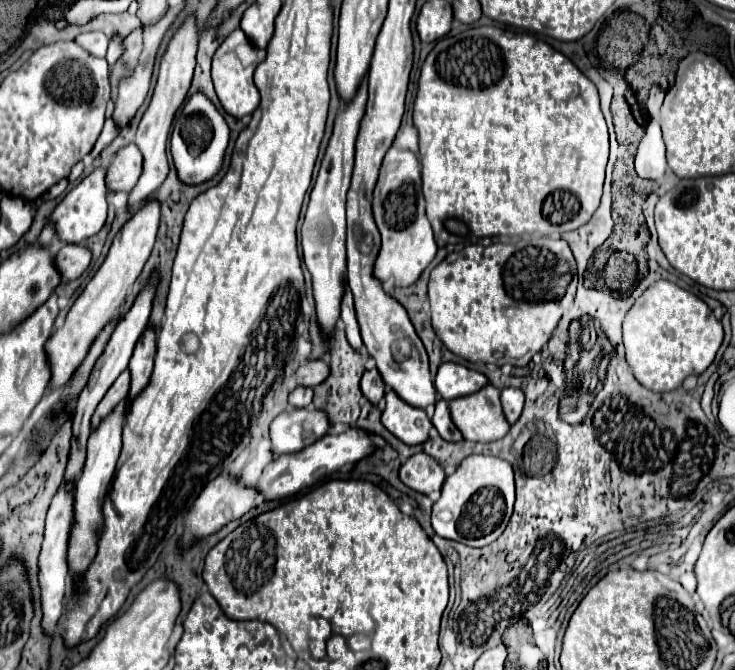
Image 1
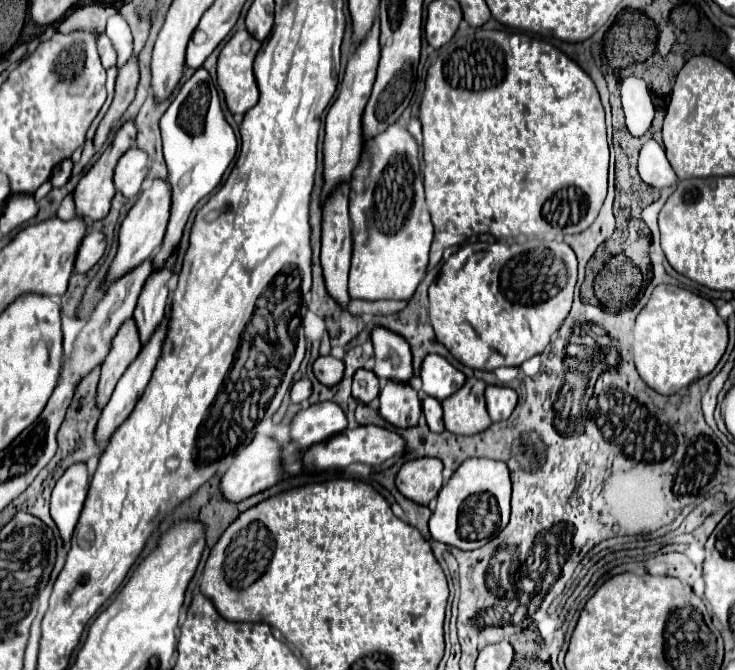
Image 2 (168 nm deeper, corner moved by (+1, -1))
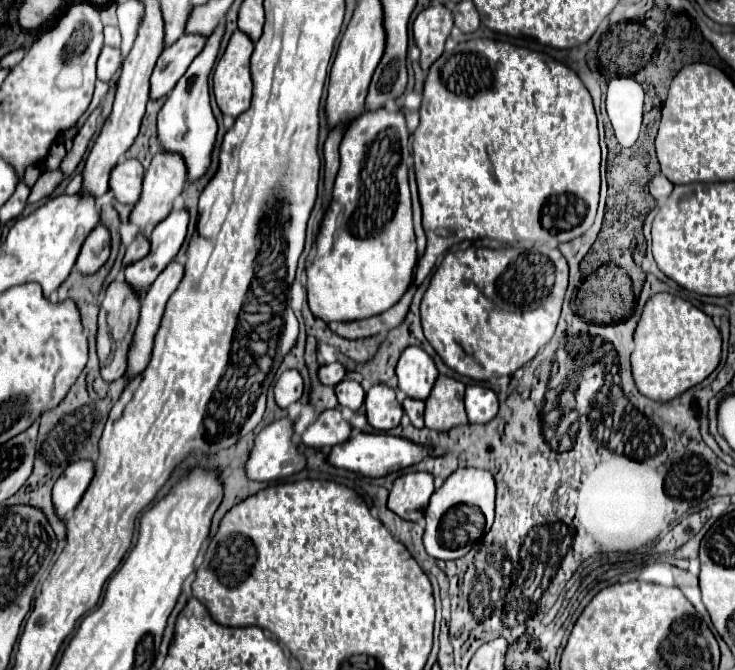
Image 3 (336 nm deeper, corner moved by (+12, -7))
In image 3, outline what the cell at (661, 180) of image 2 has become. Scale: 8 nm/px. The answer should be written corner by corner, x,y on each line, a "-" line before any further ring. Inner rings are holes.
656,174
656,176
648,182
648,190
650,190
650,194
652,194
656,200
666,200
666,198
670,196
672,188
674,188
674,184
672,184
668,178
664,178
662,174

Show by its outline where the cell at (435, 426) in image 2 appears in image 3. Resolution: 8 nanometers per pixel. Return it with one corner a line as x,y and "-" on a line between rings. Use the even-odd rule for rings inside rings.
406,398
404,402
402,402
402,406
404,406
404,412
410,416
410,422
412,422
412,426
416,426
416,428
424,428
424,402
422,400
414,400
414,398

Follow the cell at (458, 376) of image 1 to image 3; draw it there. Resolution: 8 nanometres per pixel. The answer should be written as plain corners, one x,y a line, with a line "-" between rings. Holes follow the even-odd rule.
418,346
406,348
398,360
396,366
398,386
406,396
426,400
432,392
432,386
436,384
438,370
434,360

